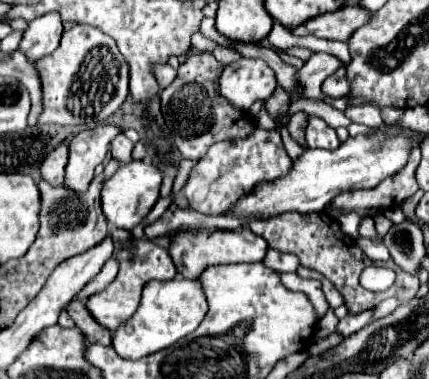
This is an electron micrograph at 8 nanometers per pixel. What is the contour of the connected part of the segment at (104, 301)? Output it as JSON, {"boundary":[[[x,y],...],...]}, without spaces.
{"boundary":[[[111,229],[111,237],[115,237],[115,257],[119,259],[119,273],[113,279],[111,285],[107,285],[103,291],[95,293],[93,297],[87,299],[87,307],[93,313],[93,317],[103,325],[109,327],[111,331],[115,331],[121,323],[125,323],[125,319],[129,319],[129,315],[133,315],[139,307],[139,299],[141,299],[141,291],[143,285],[159,279],[159,281],[169,281],[177,275],[177,269],[171,261],[171,255],[167,249],[155,245],[149,239],[139,239],[133,243],[127,243],[127,231],[121,229]]]}

